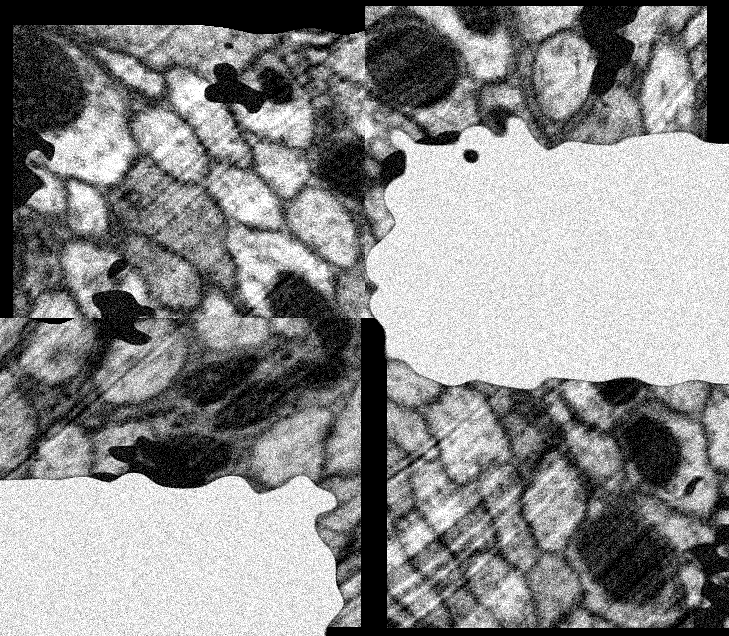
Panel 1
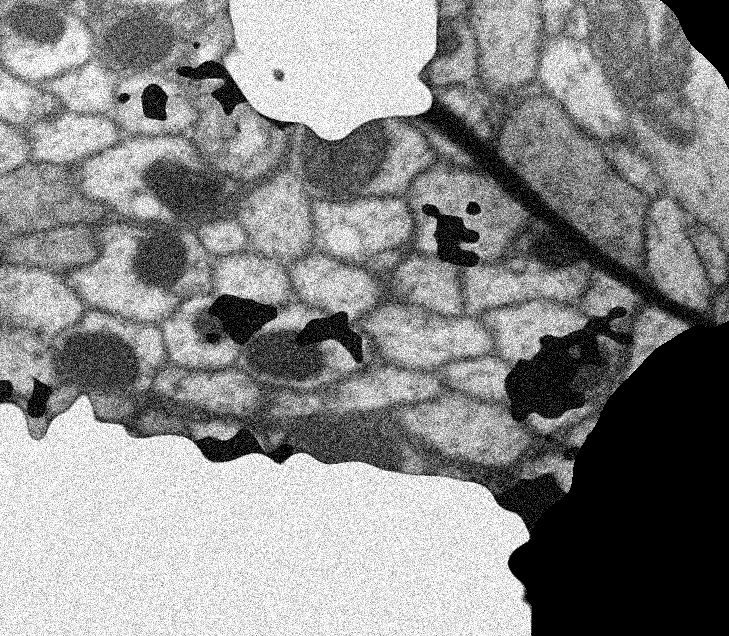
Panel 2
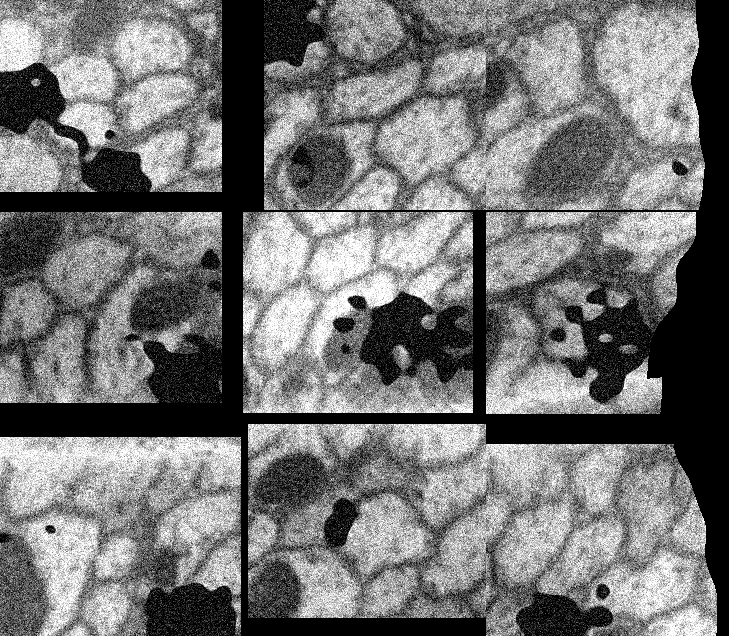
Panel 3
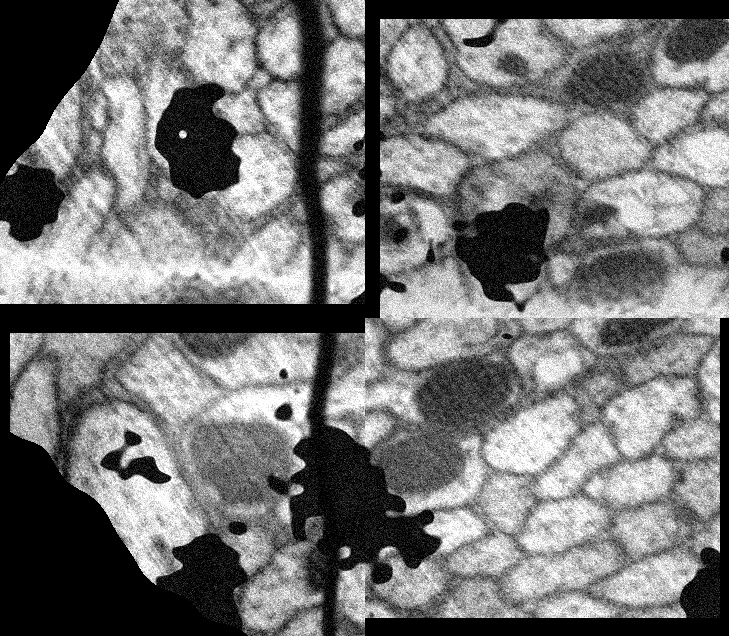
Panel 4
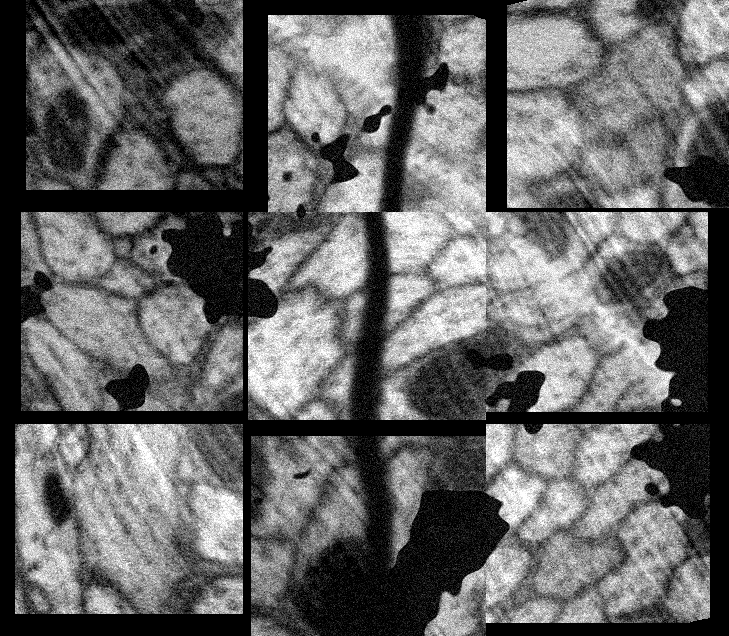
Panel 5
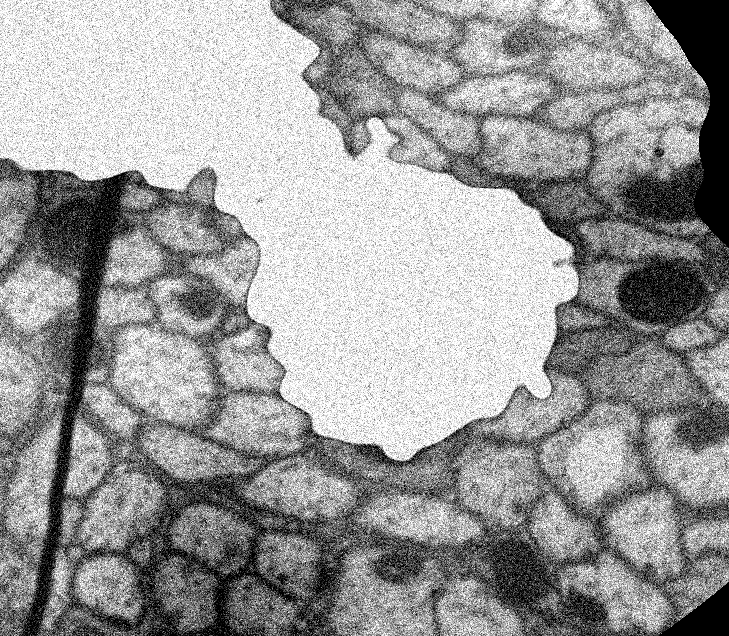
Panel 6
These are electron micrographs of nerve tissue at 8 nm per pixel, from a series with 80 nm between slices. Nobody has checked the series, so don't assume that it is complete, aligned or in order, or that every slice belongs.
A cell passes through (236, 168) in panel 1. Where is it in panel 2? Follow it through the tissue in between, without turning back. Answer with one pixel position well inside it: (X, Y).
(62, 138)

